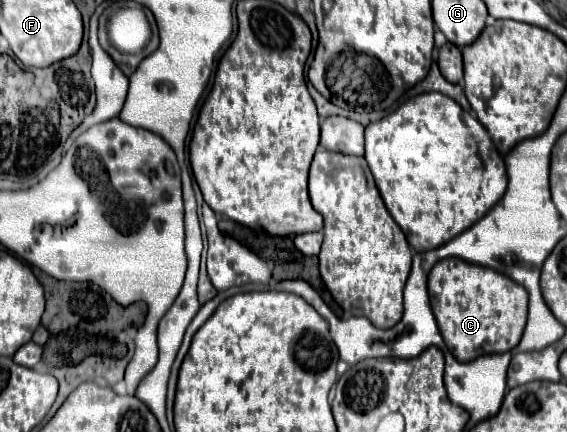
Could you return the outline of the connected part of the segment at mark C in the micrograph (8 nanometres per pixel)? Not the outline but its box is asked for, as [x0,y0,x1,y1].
[428,258,528,362]

